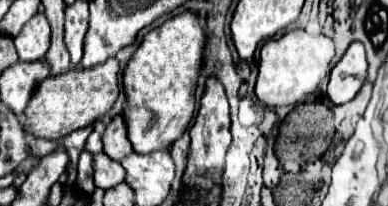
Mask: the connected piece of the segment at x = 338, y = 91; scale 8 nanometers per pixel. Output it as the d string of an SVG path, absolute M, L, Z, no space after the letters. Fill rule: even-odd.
M354 41L346 55L334 65L330 73L330 83L328 83L328 97L336 103L342 105L360 91L364 79L366 79L366 55L364 55L364 45L360 41Z

